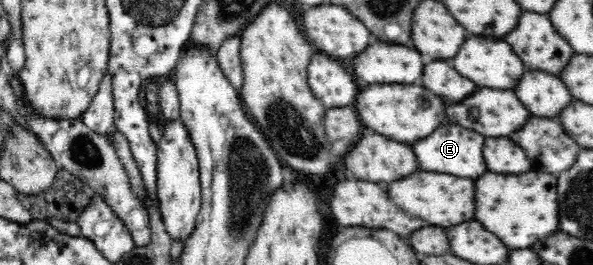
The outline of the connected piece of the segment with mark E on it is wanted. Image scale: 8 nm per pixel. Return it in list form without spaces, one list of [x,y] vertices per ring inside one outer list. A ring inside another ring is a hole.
[[[445,124],[437,128],[431,136],[415,142],[415,154],[419,156],[419,164],[423,170],[443,172],[463,178],[479,178],[487,172],[487,162],[483,156],[483,144],[485,144],[483,140],[485,136],[475,130],[467,130],[459,124]]]

